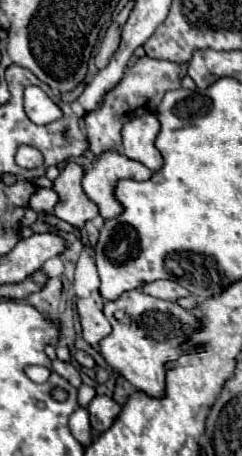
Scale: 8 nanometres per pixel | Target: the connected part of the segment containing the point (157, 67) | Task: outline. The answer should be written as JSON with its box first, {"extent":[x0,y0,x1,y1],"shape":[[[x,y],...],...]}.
{"extent":[84,56,180,156],"shape":[[[148,56],[138,58],[136,64],[124,72],[124,78],[104,96],[102,108],[84,114],[84,128],[88,134],[88,142],[90,142],[90,152],[94,152],[96,156],[104,152],[120,152],[122,150],[122,136],[120,136],[122,126],[142,114],[156,112],[164,94],[170,90],[178,90],[178,88],[180,88],[180,66],[178,64],[166,62],[166,60],[154,60]]]}

